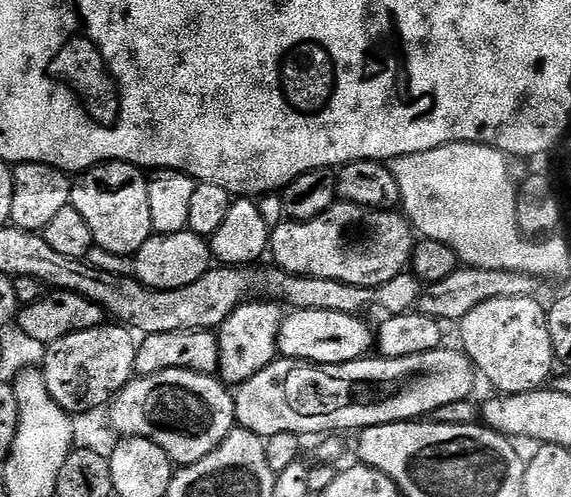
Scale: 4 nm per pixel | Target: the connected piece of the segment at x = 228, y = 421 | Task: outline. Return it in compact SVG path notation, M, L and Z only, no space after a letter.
M168 370L134 377L133 381L128 382L117 393L108 407L108 415L110 426L118 435L151 440L159 444L163 452L167 452L174 464L183 467L203 460L203 456L211 456L211 452L215 452L215 448L223 444L225 437L235 429L237 403L230 387L226 386L220 377L190 370Z

